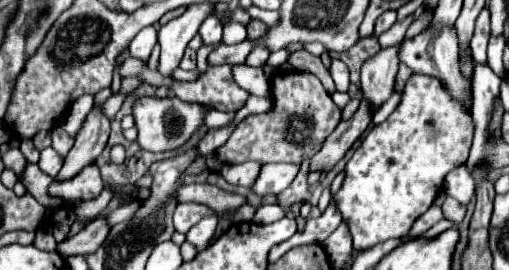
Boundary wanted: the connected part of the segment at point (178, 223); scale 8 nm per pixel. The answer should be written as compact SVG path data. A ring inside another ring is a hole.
M196 202L178 204L176 210L174 210L174 226L176 226L178 232L186 234L204 216L218 216L218 214L206 204L196 204Z

